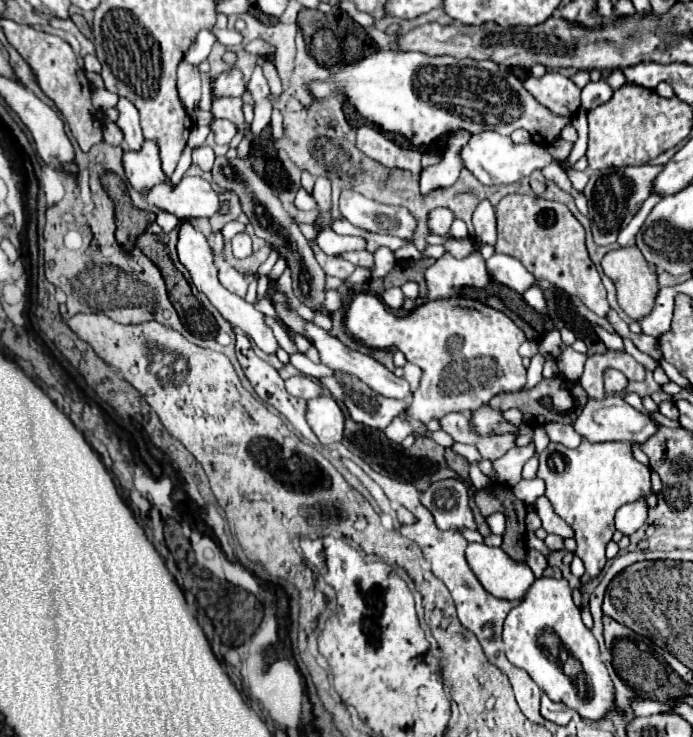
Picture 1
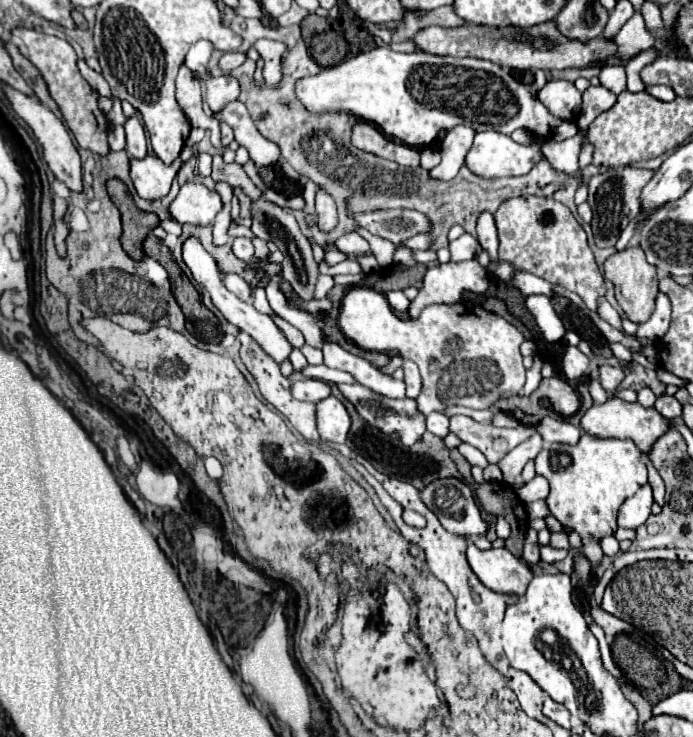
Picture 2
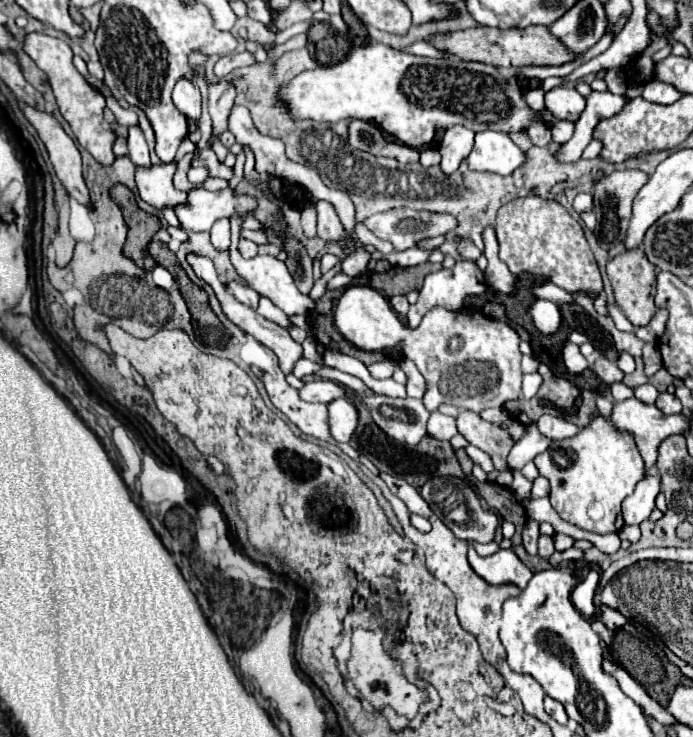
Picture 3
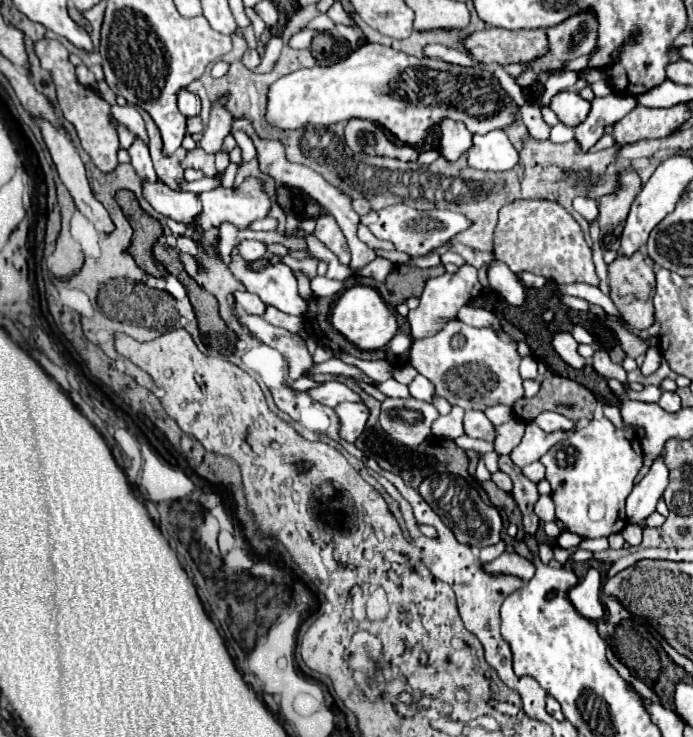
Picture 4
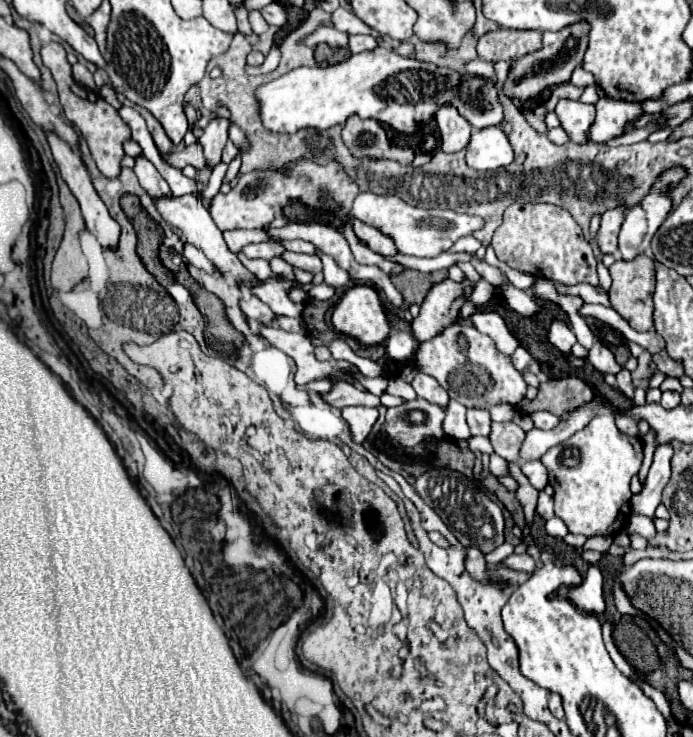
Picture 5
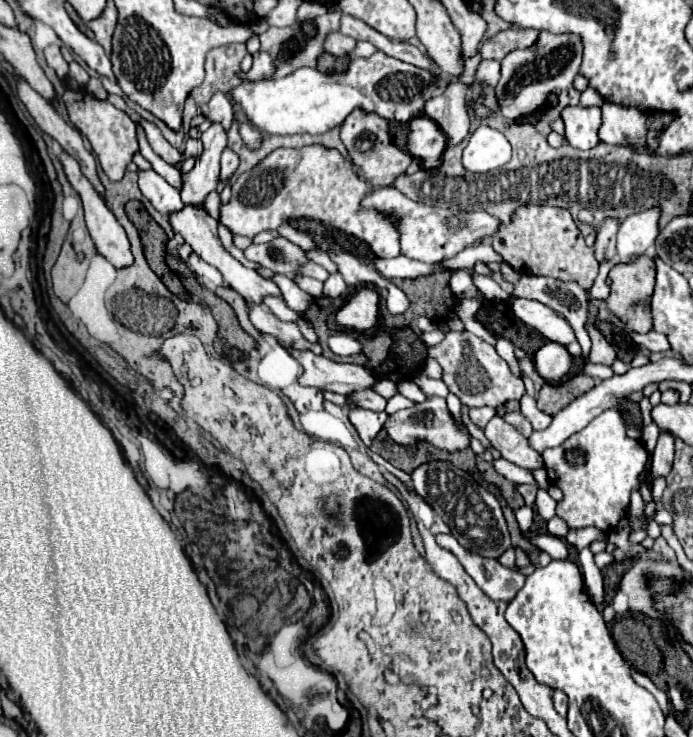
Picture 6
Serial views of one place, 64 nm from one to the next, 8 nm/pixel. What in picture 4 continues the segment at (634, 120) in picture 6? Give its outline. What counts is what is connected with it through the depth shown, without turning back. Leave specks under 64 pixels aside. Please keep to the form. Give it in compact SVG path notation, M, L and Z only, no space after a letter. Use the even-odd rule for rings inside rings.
M610 94L604 98L594 98L586 122L574 130L576 140L582 144L582 150L592 148L606 134L606 128L616 124L616 120L622 120L628 112L632 112L632 108L636 108L636 98L632 96Z

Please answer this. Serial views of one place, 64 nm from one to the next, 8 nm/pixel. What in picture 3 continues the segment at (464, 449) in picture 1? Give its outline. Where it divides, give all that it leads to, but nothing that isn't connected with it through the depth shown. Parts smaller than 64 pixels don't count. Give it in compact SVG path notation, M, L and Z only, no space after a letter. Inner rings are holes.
M468 446L468 448L466 448L466 452L468 452L468 454L470 454L470 458L472 458L476 464L480 464L486 472L492 472L492 470L494 470L492 458L490 458L486 452L482 452L480 448L476 448L476 446Z

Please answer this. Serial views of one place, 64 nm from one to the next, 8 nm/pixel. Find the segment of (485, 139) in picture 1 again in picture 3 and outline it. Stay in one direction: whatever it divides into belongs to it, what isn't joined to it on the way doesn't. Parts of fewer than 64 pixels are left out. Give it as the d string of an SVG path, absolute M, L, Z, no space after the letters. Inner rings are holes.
M478 132L474 148L466 160L470 170L506 176L524 162L524 152L510 140L506 132Z

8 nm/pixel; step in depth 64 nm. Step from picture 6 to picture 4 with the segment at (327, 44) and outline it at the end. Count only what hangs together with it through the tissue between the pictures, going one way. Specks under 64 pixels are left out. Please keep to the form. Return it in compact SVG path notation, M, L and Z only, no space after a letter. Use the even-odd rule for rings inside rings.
M302 30L298 36L294 36L294 38L292 38L292 42L290 42L290 44L297 49L310 48L312 40L317 34L317 30Z

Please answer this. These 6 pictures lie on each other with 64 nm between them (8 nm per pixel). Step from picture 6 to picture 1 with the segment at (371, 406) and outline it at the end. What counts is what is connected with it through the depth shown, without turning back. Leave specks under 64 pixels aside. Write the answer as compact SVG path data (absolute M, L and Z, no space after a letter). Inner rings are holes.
M294 376L294 378L288 378L286 380L286 390L296 396L296 398L302 398L302 400L312 400L312 398L318 398L322 396L322 384L308 376Z

